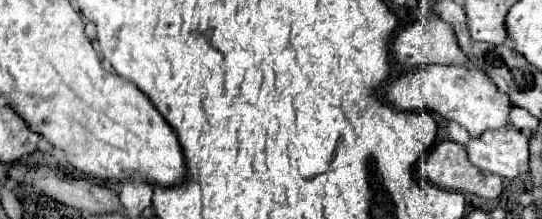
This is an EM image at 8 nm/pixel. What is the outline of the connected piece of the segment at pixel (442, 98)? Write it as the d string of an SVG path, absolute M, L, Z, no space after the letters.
M429 65L421 71L411 71L391 79L383 87L383 97L401 111L431 109L449 121L463 125L471 137L481 137L489 129L505 129L509 125L511 101L509 95L497 91L485 71L465 65Z

